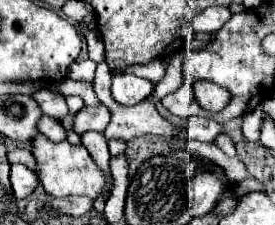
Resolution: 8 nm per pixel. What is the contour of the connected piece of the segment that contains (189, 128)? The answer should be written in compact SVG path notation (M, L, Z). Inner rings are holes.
M190 117L184 125L184 137L192 139L192 141L214 143L220 133L224 133L222 125L216 123L214 119L206 119L206 117Z

